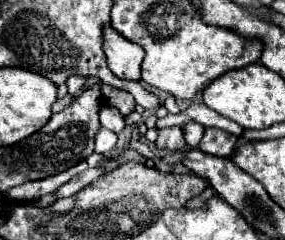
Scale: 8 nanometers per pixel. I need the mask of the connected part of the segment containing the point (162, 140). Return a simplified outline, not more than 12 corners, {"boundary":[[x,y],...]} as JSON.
{"boundary":[[181,128],[159,130],[155,144],[165,150],[183,150]]}

